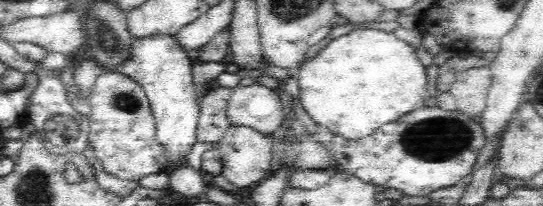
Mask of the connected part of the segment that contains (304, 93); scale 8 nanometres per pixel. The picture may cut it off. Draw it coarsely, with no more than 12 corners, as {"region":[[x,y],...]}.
{"region":[[354,30],[298,72],[306,114],[364,140],[424,108],[432,70]]}

